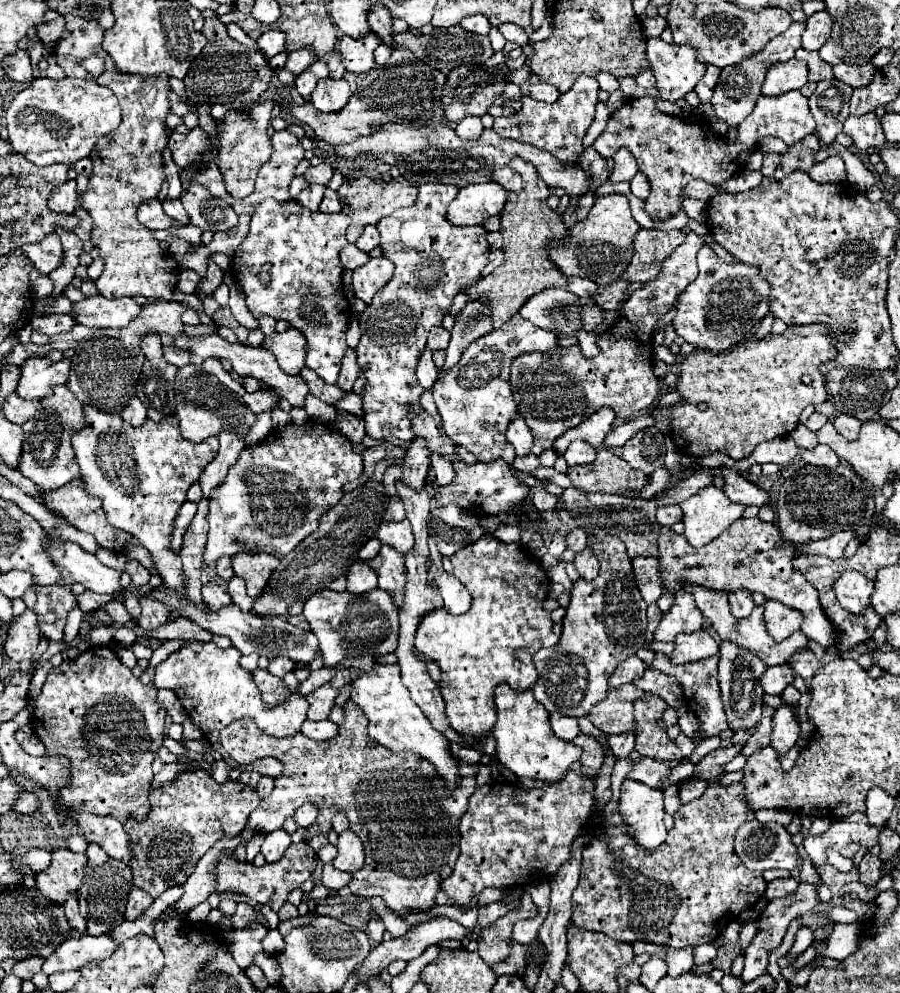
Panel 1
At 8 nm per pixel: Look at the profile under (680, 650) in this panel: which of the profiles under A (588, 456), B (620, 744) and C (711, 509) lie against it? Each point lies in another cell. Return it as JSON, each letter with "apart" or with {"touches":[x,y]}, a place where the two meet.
{"A":"apart","B":"apart","C":"apart"}

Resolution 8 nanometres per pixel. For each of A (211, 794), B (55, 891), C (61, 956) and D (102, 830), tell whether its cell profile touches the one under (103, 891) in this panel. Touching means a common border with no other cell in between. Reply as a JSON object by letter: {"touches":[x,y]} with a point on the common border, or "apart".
{"A":{"touches":[132,875]},"B":{"touches":[82,873]},"C":{"touches":[98,934]},"D":{"touches":[108,854]}}

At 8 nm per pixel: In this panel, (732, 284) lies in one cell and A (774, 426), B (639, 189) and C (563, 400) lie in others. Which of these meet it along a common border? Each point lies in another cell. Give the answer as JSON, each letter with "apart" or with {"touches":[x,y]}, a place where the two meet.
{"A":{"touches":[726,350]},"B":"apart","C":{"touches":[697,273]}}

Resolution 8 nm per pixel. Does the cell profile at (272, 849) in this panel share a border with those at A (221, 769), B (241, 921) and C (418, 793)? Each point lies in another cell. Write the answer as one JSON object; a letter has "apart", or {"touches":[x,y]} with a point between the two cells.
{"A":"apart","B":"apart","C":{"touches":[275,829]}}

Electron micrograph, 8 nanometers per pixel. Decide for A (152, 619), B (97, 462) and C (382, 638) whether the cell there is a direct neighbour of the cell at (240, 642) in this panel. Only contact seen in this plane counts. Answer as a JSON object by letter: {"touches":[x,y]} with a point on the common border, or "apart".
{"A":{"touches":[159,600]},"B":{"touches":[172,593]},"C":{"touches":[316,637]}}

